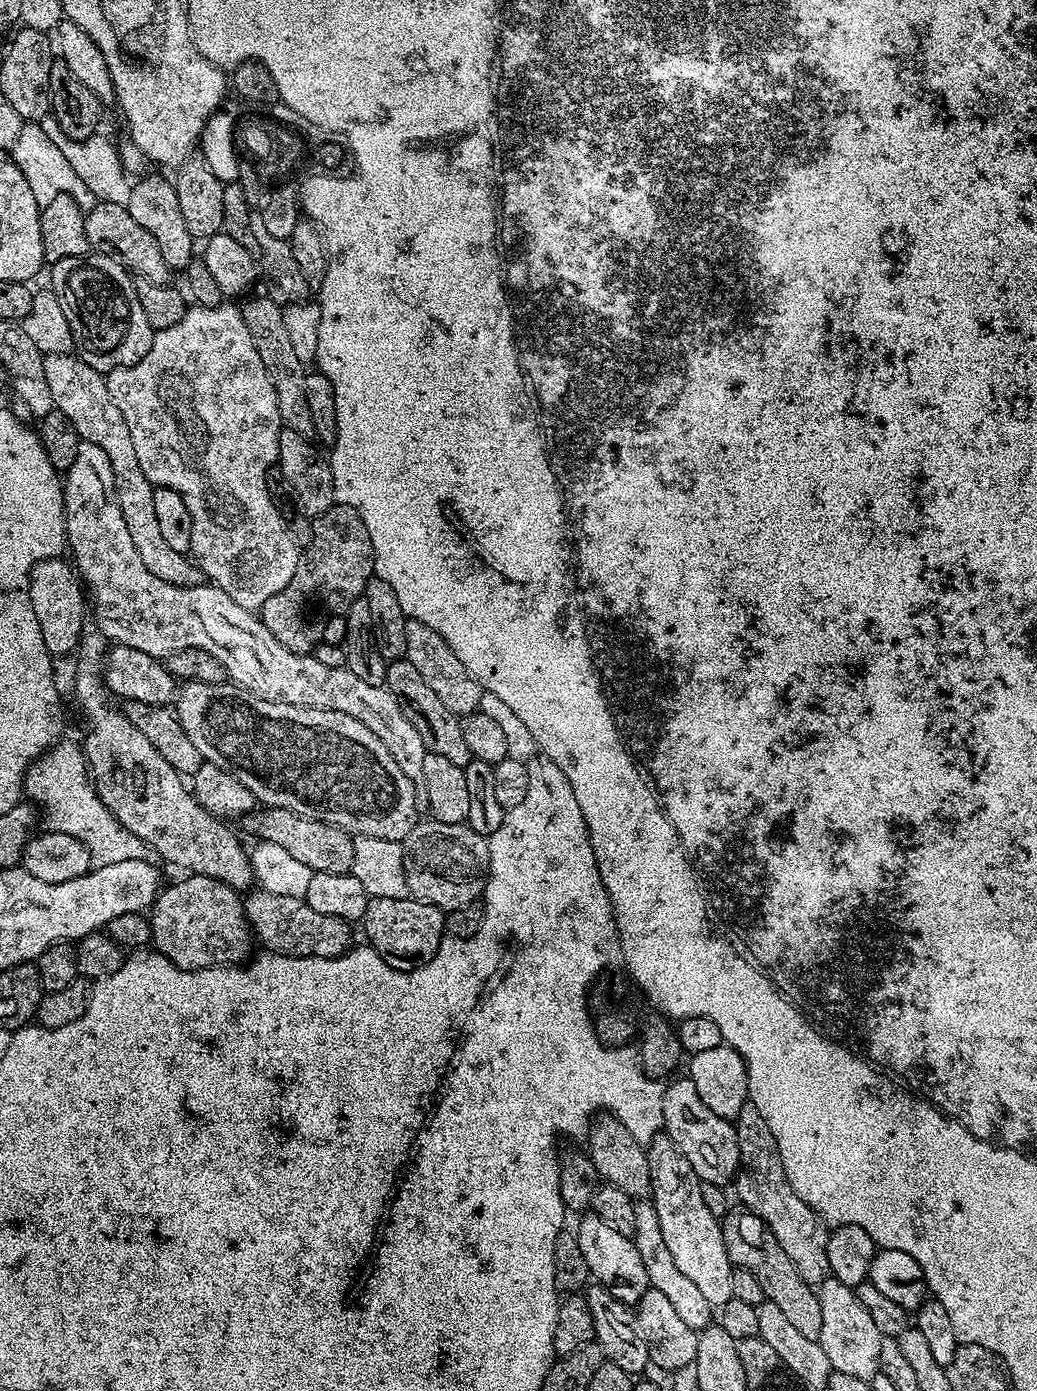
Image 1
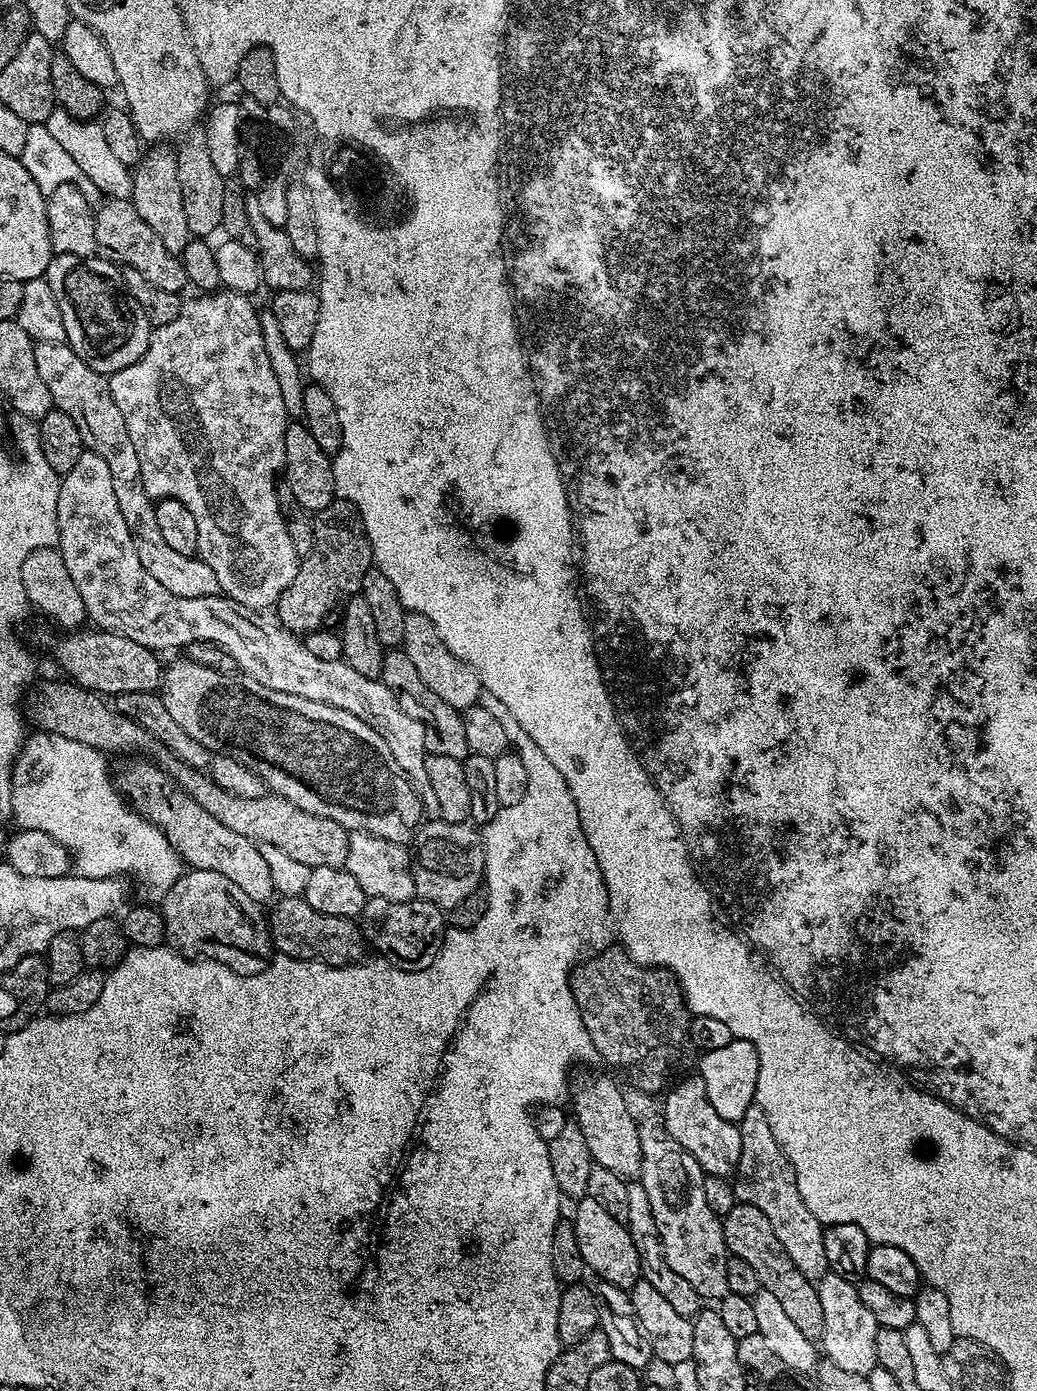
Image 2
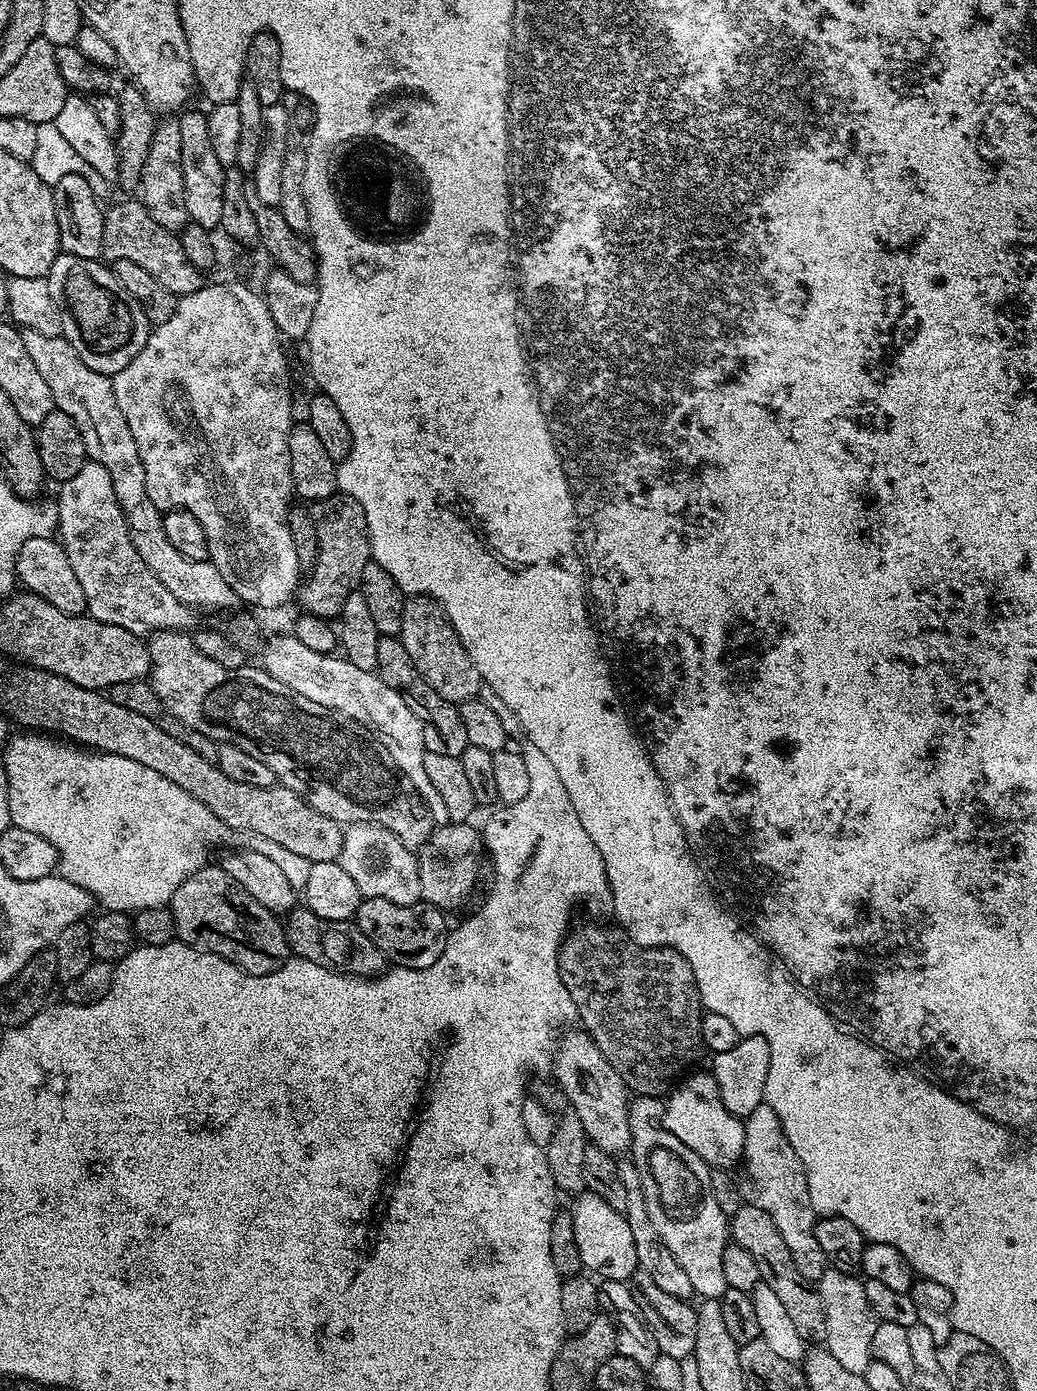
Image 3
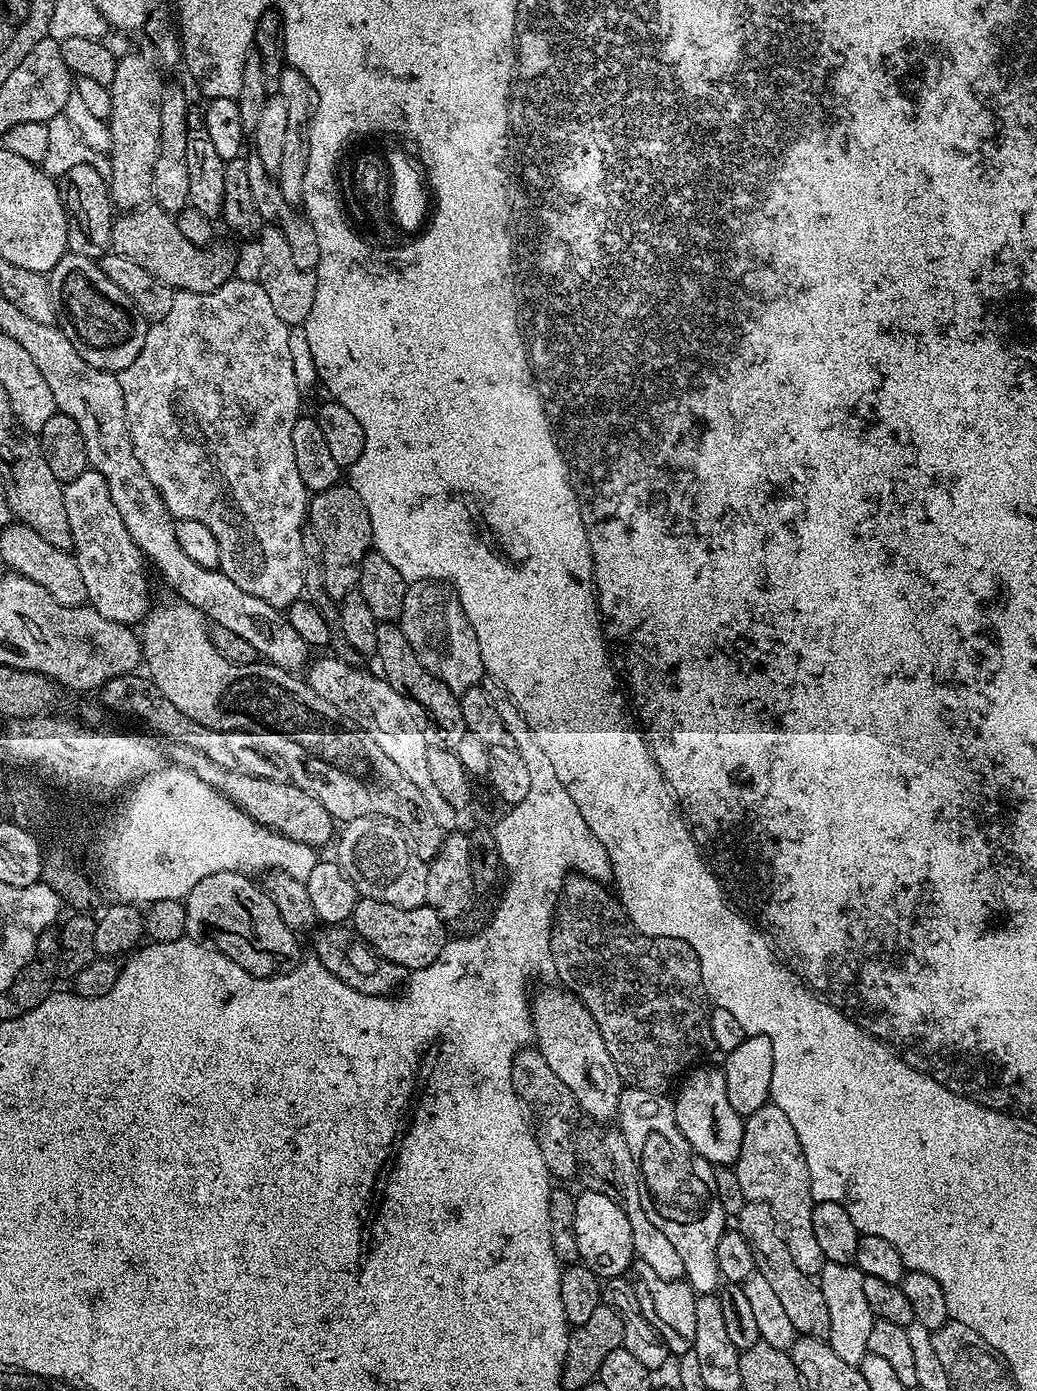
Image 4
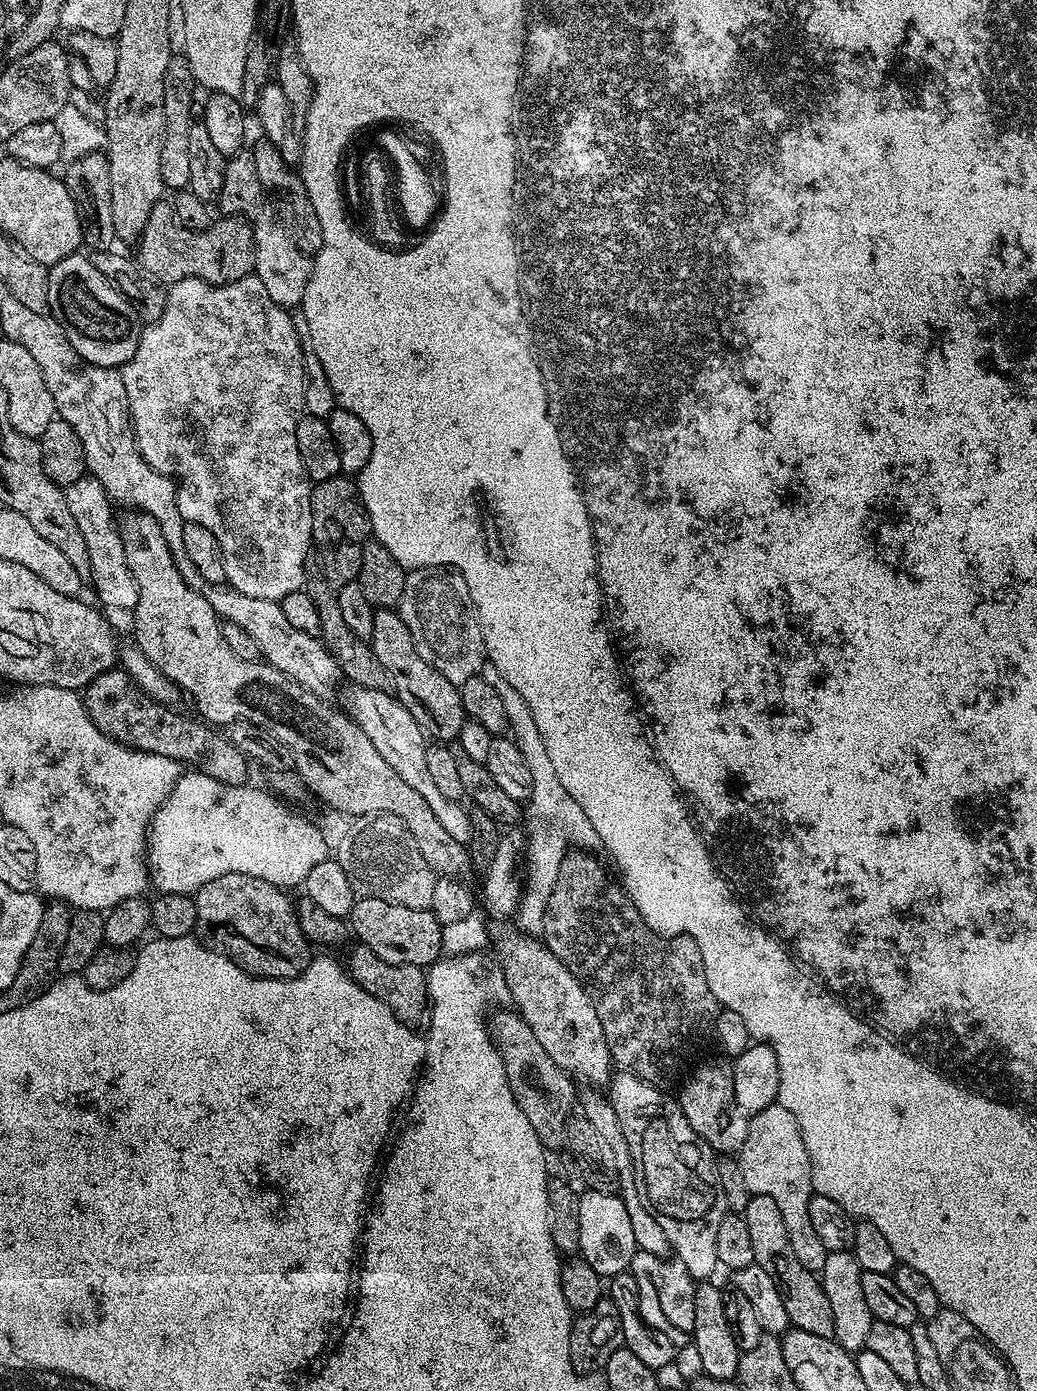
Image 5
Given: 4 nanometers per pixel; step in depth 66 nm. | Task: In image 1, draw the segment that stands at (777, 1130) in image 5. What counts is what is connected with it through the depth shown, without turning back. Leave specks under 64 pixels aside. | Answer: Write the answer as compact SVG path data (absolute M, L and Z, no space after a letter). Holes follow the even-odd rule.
M746 1103L737 1114L734 1127L738 1138L738 1154L740 1155L740 1169L736 1171L734 1189L741 1205L749 1208L778 1238L778 1246L786 1250L790 1262L794 1262L794 1270L802 1278L802 1282L819 1286L829 1279L830 1261L826 1258L826 1242L828 1241L829 1225L820 1219L820 1215L813 1210L790 1186L784 1173L784 1167L778 1154L778 1146L774 1134L770 1134L770 1126L766 1126L766 1118L758 1114L758 1110Z

